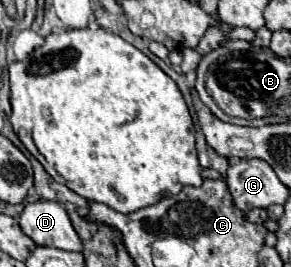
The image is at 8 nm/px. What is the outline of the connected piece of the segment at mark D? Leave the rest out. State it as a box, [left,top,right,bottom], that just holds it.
[20,201,82,251]

